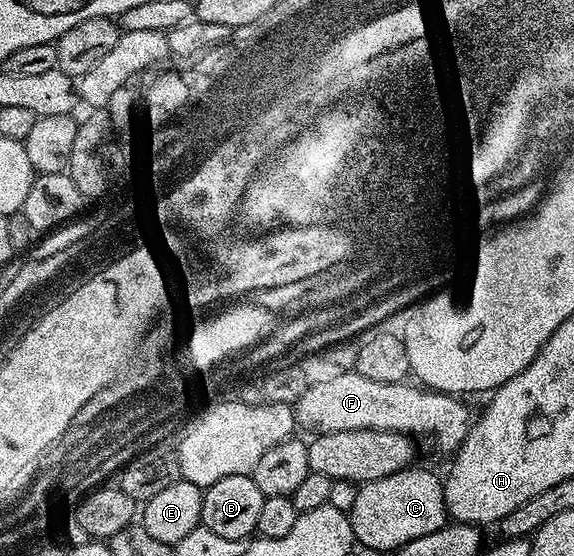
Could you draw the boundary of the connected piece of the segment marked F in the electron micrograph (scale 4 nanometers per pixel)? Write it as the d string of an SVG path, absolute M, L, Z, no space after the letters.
M348 370L340 376L331 376L328 380L316 379L311 382L293 407L296 425L300 429L308 428L311 434L372 428L405 432L420 438L419 436L435 432L436 446L447 454L454 454L463 444L473 423L473 412L459 400L462 399L458 395L428 390L411 382L373 382L360 372Z

